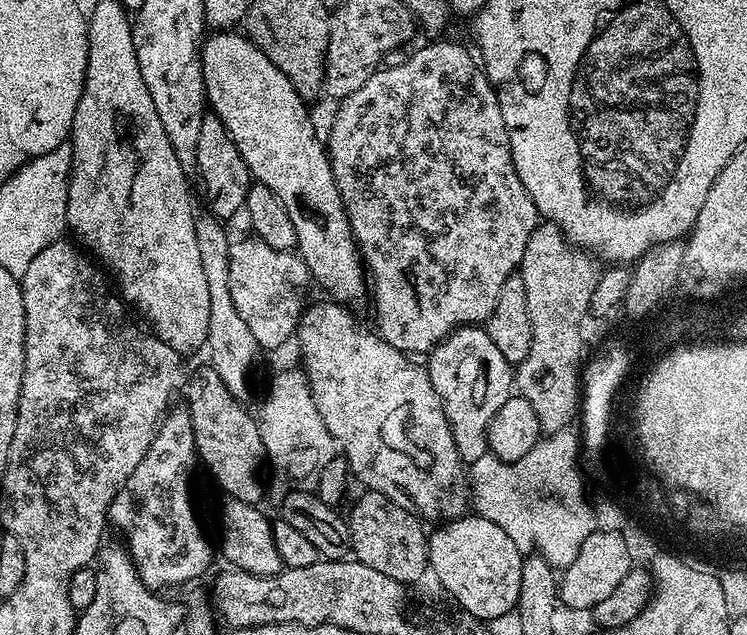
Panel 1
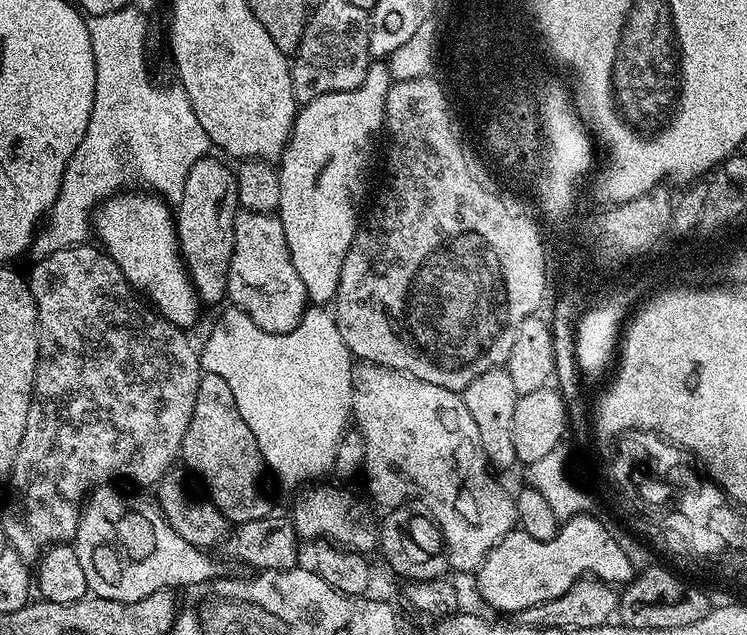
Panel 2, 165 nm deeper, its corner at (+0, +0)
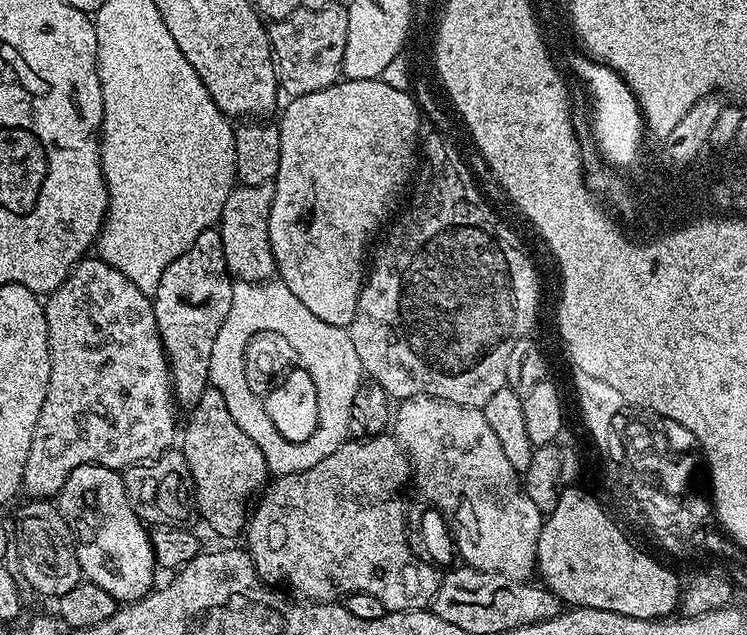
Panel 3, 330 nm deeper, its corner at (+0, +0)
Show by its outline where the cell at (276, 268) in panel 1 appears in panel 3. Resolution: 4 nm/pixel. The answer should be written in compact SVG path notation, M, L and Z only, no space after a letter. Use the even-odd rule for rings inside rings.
M262 182L262 186L240 184L233 187L230 198L226 198L226 206L222 206L218 231L226 266L236 280L263 284L277 275L276 259L270 246L270 210L277 191L273 182Z

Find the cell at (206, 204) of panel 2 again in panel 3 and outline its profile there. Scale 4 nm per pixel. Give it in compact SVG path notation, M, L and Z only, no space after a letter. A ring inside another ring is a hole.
M208 228L166 266L162 282L158 282L158 290L151 297L158 334L172 372L172 395L181 409L192 409L210 386L210 354L214 350L214 338L218 338L218 330L222 330L222 322L226 322L226 314L230 314L233 283L219 231Z

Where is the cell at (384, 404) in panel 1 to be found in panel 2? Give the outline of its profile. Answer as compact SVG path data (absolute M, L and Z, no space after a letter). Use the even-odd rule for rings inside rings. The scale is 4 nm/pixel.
M364 362L355 369L352 377L351 419L355 431L362 434L362 476L368 479L368 492L373 500L371 503L381 504L384 510L391 510L408 502L404 500L417 500L422 507L428 508L433 522L444 535L444 544L448 547L446 560L451 567L453 564L460 572L475 573L484 561L484 555L507 532L517 527L513 493L508 493L491 476L493 473L484 457L482 442L478 439L478 426L474 426L474 418L470 418L470 410L466 410L461 393L422 382L404 372L395 372L393 368Z

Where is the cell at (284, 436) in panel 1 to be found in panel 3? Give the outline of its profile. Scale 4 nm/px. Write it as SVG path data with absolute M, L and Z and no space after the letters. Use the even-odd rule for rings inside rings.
M236 280L232 289L234 298L230 302L230 314L226 314L226 322L222 322L222 330L218 330L218 338L214 338L214 350L210 354L208 378L211 387L219 390L222 398L226 398L226 407L230 410L230 415L234 417L234 422L238 422L238 426L242 426L242 431L249 436L250 442L254 442L254 446L262 450L262 458L266 458L269 473L285 476L308 470L308 464L318 466L316 460L330 458L330 454L334 454L334 450L338 450L338 446L342 446L344 441L349 439L352 428L352 403L362 383L362 369L358 362L358 353L354 350L354 342L350 338L348 329L330 326L330 322L322 322L322 318L314 318L314 314L310 314L310 310L306 310L306 306L302 306L302 302L294 298L294 294L290 294L290 290L283 282L251 284L245 280ZM269 327L280 329L284 332L284 336L296 343L297 352L300 352L302 358L302 368L311 370L312 376L316 376L316 388L320 388L320 420L315 424L316 429L312 434L312 440L308 440L308 444L284 444L284 440L280 440L280 436L272 432L272 424L268 424L268 416L260 412L259 404L256 403L252 393L248 392L247 385L244 385L241 365L244 344L252 332Z

